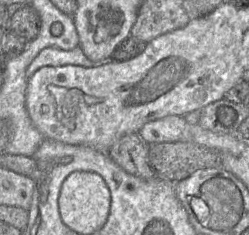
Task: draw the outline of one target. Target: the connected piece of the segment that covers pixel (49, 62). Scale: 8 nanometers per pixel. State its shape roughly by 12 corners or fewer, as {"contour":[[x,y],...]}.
{"contour":[[80,46],[72,50],[47,47],[26,70],[28,78],[43,66],[94,67]]}

